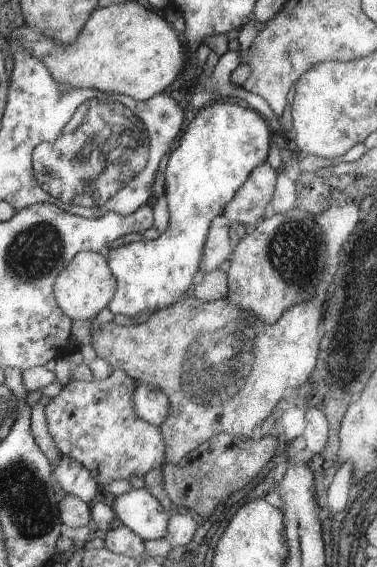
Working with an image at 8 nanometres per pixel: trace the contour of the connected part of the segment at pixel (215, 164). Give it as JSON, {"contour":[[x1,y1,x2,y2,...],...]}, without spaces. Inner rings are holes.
{"contour":[[217,102,215,106,209,106,197,112,197,116,183,130,181,144,173,152,167,164,165,196,169,198,169,208,171,208,171,222,167,232,161,234,157,240,133,242,109,252,109,266,113,268,113,274,117,276,117,282,119,282,117,294,113,302,109,304,109,310,113,314,137,318,139,314,151,308,163,310,183,300,181,296,203,274,201,264,203,264,205,246,207,246,207,238,209,238,209,230,213,222,227,212,227,206,237,198,239,190,245,188,253,170,259,168,263,162,267,162,271,140,273,140,273,132,269,128,267,118,257,110,251,110,249,106,233,104,233,102]]}

